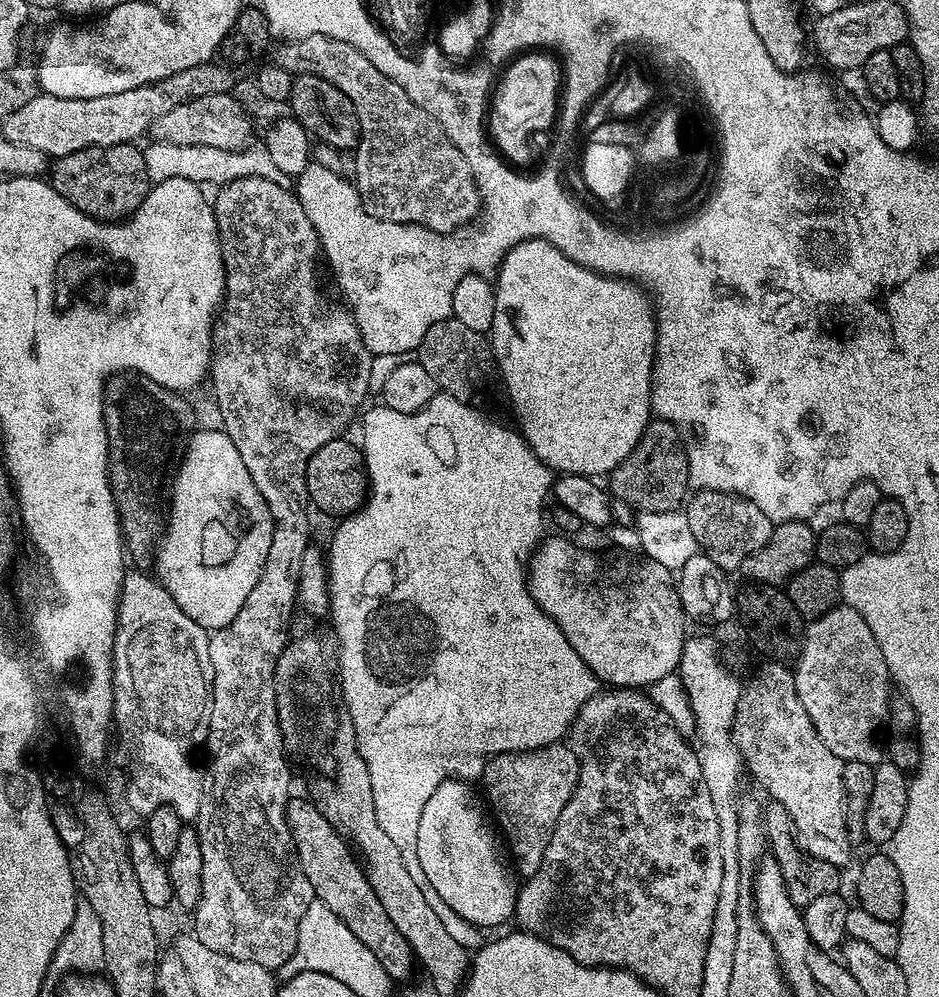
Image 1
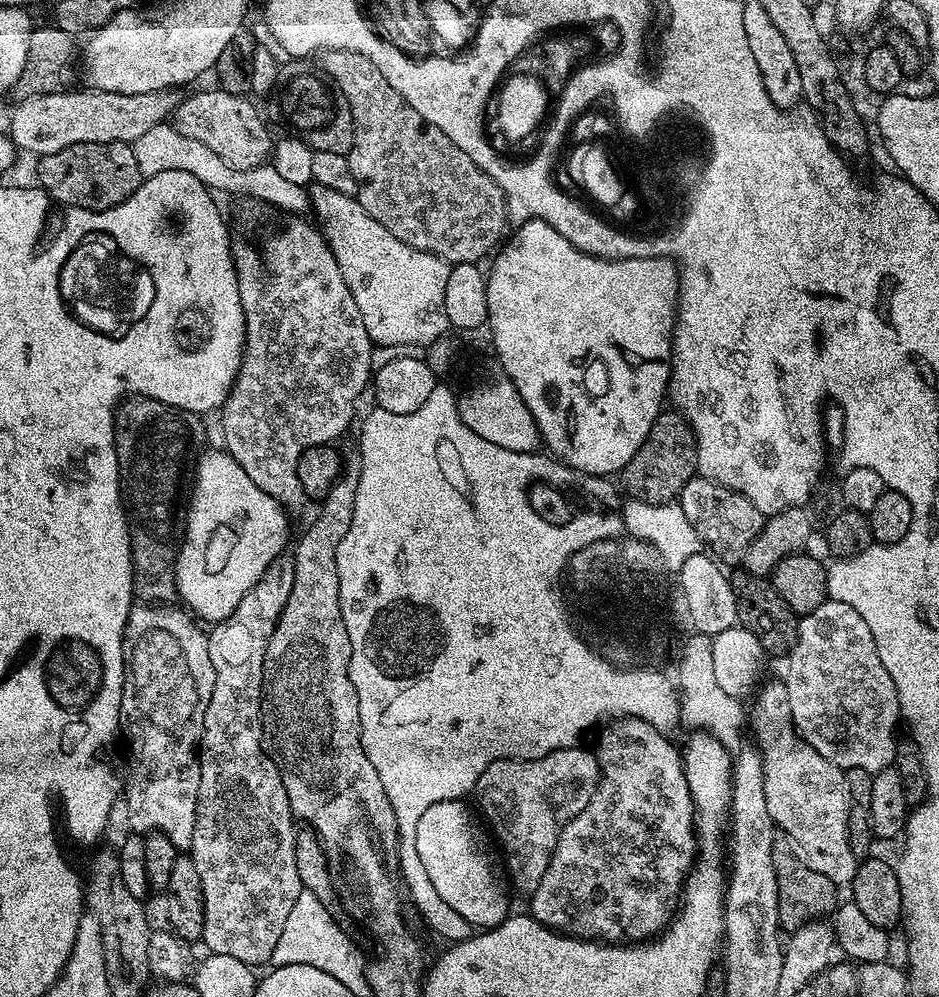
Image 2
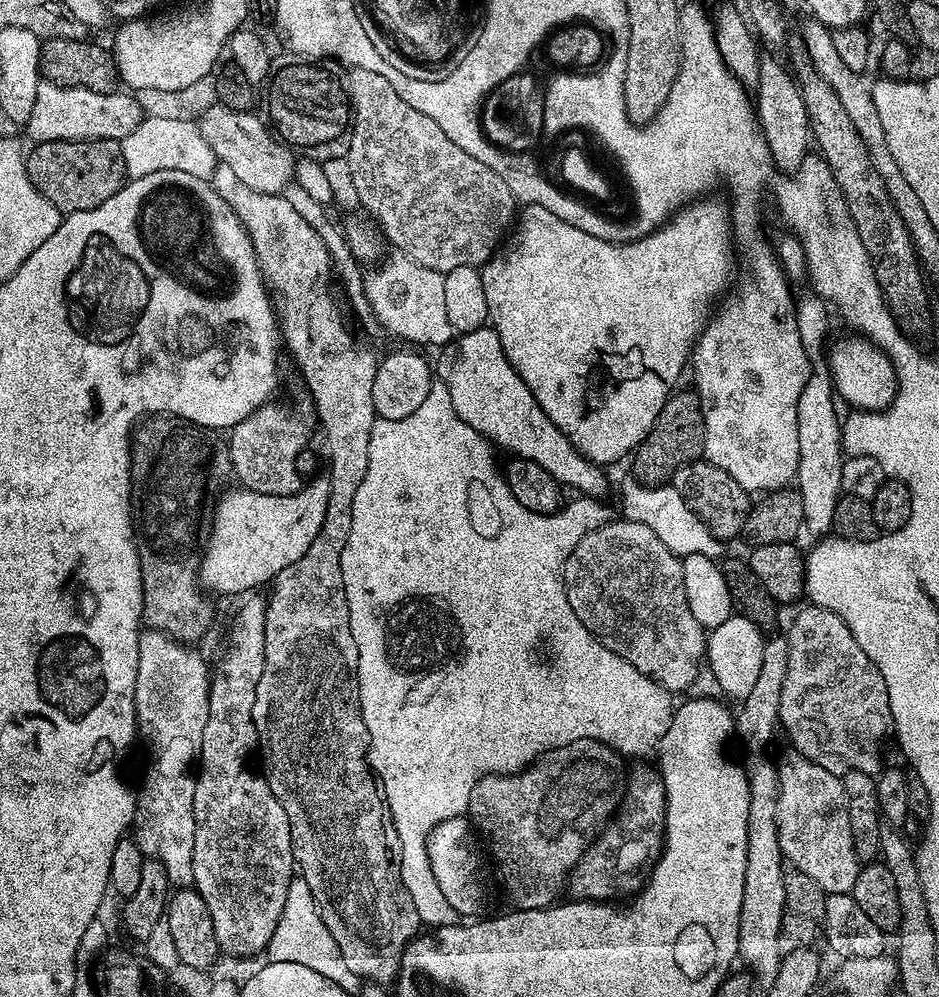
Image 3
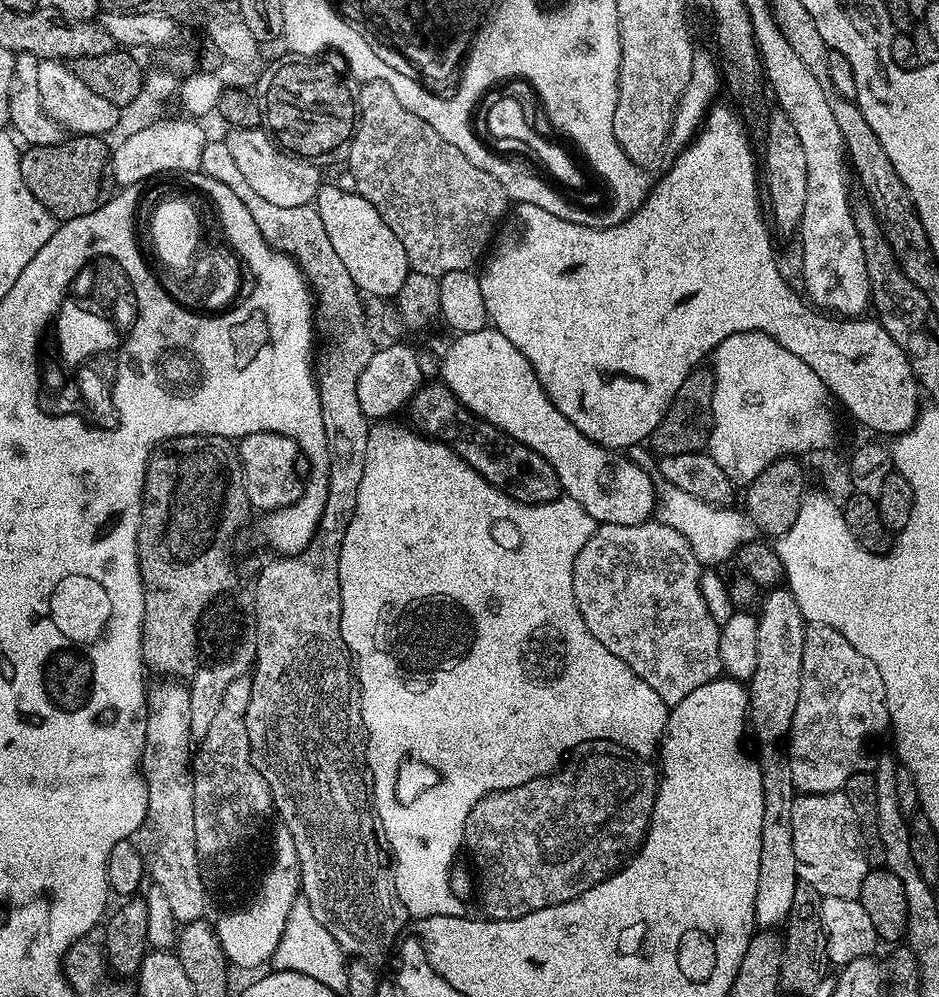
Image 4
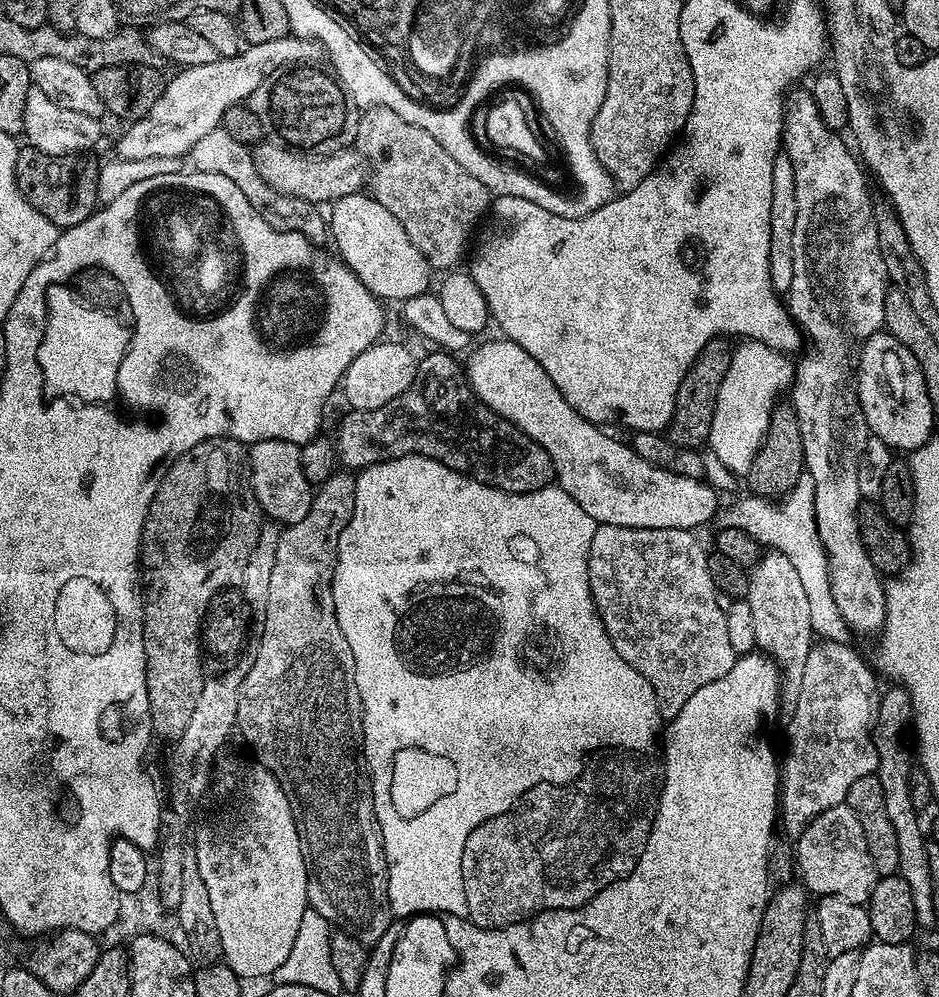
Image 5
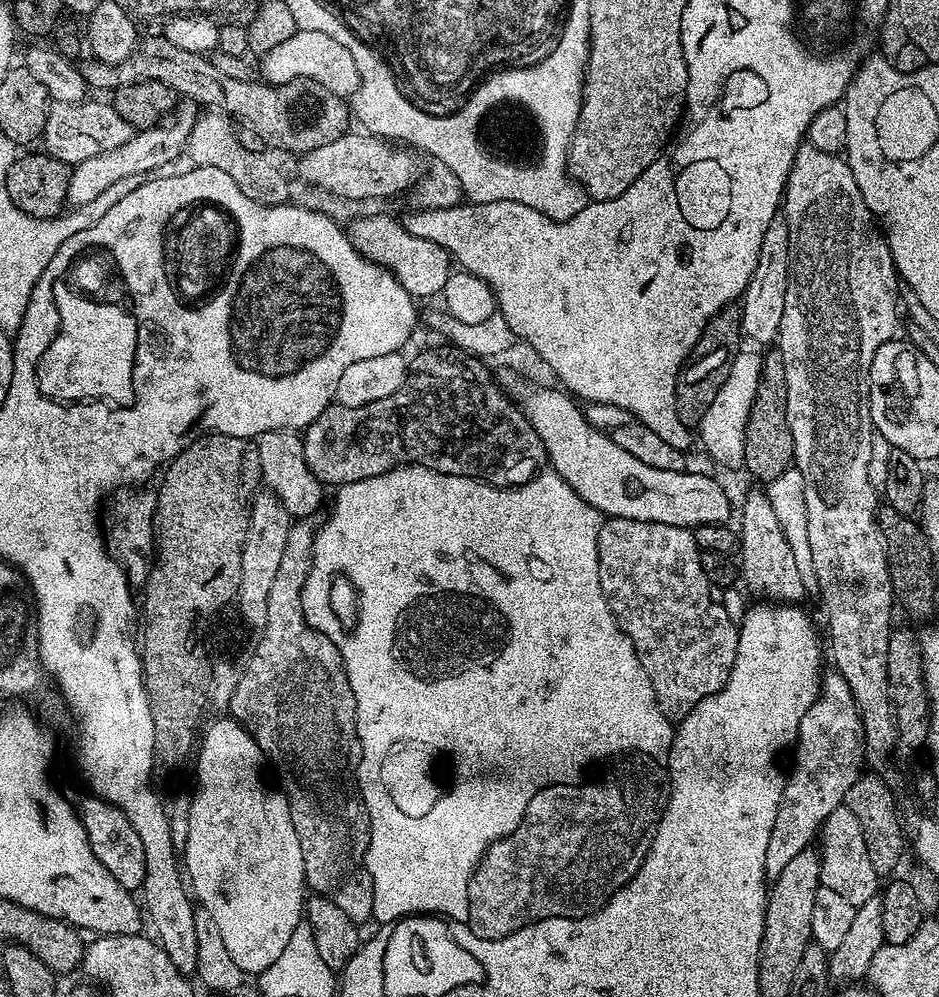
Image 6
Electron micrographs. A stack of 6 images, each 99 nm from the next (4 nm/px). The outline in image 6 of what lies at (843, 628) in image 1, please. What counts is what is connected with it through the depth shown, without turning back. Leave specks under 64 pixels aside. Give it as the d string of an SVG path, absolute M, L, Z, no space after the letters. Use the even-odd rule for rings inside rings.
M835 670L825 671L820 681L820 694L810 708L802 714L798 730L794 733L794 749L796 748L796 765L792 772L787 773L784 782L784 793L778 806L778 818L774 818L774 826L768 829L770 843L766 845L766 866L763 875L769 881L779 878L783 868L791 862L797 854L802 854L817 839L820 827L834 814L836 808L841 807L846 798L846 790L858 782L858 778L865 771L866 757L864 754L864 731L860 715L854 702L854 694L850 694L850 686L846 686L846 678Z

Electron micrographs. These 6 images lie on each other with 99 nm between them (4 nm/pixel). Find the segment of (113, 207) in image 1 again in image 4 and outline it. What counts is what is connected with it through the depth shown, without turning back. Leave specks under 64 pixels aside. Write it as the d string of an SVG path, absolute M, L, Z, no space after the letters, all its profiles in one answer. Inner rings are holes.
M72 134L59 144L25 147L20 153L20 169L26 190L58 222L82 218L98 210L109 195L110 151L99 136Z

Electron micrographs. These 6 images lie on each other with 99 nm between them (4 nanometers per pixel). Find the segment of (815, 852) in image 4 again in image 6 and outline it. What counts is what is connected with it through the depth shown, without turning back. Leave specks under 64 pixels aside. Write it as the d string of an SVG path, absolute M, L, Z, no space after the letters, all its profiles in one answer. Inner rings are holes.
M839 807L826 818L818 833L818 851L820 854L820 882L823 887L842 894L846 902L857 909L862 902L870 902L870 898L878 895L881 877L877 876L870 854L866 854L866 838L862 838L862 826L858 826L858 818L846 807Z

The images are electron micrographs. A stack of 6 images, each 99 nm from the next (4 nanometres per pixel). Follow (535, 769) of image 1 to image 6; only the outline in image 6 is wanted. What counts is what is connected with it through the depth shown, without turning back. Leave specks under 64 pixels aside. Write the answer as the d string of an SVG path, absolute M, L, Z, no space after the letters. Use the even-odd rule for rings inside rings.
M628 754L617 759L608 769L604 776L590 784L580 784L581 782L553 782L548 788L537 788L534 798L530 798L530 806L526 806L526 814L518 827L513 828L509 836L503 836L496 843L491 844L484 851L483 858L478 862L478 866L473 870L468 887L468 928L478 938L487 940L501 940L518 930L522 930L526 925L533 924L546 918L578 918L586 916L589 912L597 912L607 904L608 899L615 894L619 888L626 886L636 877L636 872L642 866L646 854L652 845L652 839L656 837L656 824L662 818L664 807L668 805L669 778L663 763L655 759L639 754Z

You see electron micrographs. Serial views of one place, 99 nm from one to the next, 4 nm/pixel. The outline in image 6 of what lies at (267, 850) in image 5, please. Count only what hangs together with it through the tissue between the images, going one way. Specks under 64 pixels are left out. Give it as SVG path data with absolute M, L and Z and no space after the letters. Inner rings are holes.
M225 718L225 720L214 721L205 730L204 741L202 739L199 741L195 758L196 792L191 793L192 805L188 815L190 834L186 838L186 846L182 849L182 864L186 869L186 880L190 885L191 895L198 901L199 907L205 908L210 914L210 918L214 918L214 926L218 926L218 934L222 934L222 946L226 946L226 950L230 950L230 958L234 958L234 962L238 962L238 966L245 974L252 974L252 972L259 974L282 955L282 950L286 950L286 942L290 942L290 934L294 934L294 930L300 925L302 917L305 915L306 895L304 896L304 892L306 893L306 885L304 883L302 846L298 846L298 834L294 831L294 822L290 818L288 799L279 787L271 788L264 781L264 768L266 772L264 755L260 753L258 742L254 742L251 734L237 720Z

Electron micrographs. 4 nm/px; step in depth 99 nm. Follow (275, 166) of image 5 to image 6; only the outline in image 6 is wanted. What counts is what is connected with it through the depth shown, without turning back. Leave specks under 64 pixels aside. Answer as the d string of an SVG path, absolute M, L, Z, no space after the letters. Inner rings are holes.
M349 131L342 138L334 138L334 142L326 142L326 146L303 153L299 157L301 178L344 200L380 200L383 196L396 196L411 189L422 172L411 156L413 153L387 139L355 131Z

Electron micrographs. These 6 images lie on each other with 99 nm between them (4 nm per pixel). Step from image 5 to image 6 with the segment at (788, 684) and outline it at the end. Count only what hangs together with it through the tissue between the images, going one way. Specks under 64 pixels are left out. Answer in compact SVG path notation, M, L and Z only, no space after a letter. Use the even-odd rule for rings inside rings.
M767 491L752 492L744 500L744 509L739 509L740 528L738 527L738 572L748 583L747 591L753 592L756 598L763 598L768 602L777 604L795 605L806 595L806 589L802 582L802 574L798 570L798 562L794 562L794 550L790 550L790 542L786 542L784 528L778 522L778 514L774 514L774 508L770 506L770 498Z

